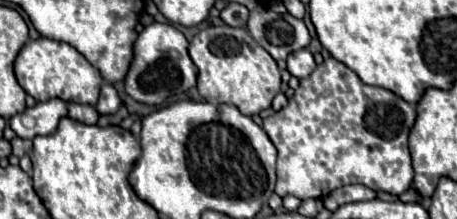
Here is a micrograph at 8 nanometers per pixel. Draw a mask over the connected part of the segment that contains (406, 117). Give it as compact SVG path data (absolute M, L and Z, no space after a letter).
M329 57L309 77L301 79L289 105L275 115L263 119L263 129L277 147L277 187L279 197L295 195L299 199L325 197L343 185L361 183L373 191L401 195L413 185L413 163L409 153L409 131L415 123L415 107L395 93L365 85L355 71Z

